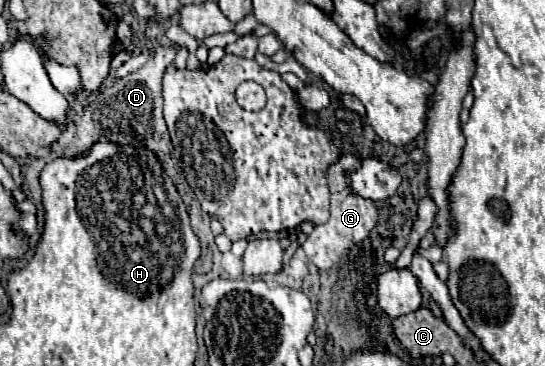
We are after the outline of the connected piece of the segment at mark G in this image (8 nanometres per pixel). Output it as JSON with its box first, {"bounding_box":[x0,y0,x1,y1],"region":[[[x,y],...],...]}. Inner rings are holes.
{"bounding_box":[302,155,378,269],"region":[[[344,155],[338,163],[330,165],[326,169],[328,177],[328,189],[330,189],[330,219],[326,225],[314,227],[314,231],[308,235],[306,243],[302,245],[306,257],[318,267],[318,269],[330,269],[334,263],[340,261],[344,253],[348,253],[356,243],[364,241],[370,233],[370,229],[376,225],[378,219],[378,207],[362,197],[356,197],[348,189],[348,177],[344,175],[346,169],[356,169],[360,165],[360,159],[354,155]]]}

